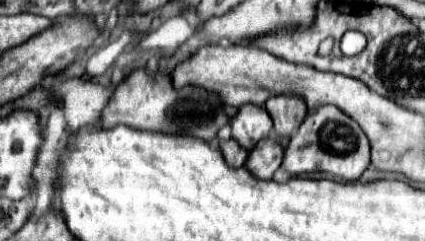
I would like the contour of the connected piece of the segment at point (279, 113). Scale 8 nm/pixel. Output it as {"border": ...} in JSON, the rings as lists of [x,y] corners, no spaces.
{"border":[[[291,93],[273,95],[273,99],[265,103],[265,109],[275,123],[275,133],[283,139],[291,137],[293,131],[299,127],[299,123],[307,115],[305,99],[301,99],[299,95],[291,95]]]}

